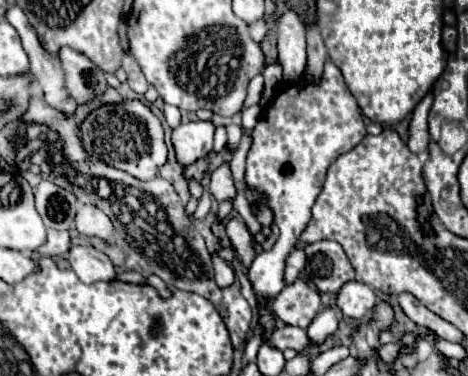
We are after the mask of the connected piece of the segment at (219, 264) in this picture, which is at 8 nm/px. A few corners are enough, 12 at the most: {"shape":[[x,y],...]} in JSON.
{"shape":[[212,254],[216,284],[228,288],[234,284],[234,270],[218,254]]}

